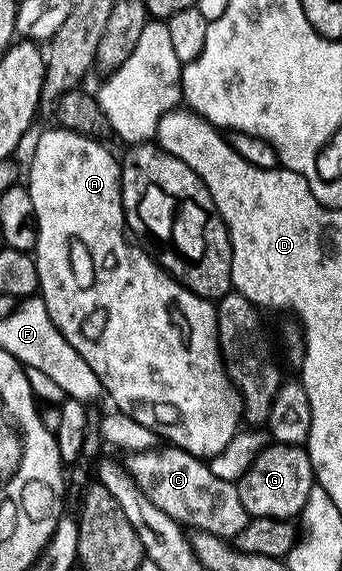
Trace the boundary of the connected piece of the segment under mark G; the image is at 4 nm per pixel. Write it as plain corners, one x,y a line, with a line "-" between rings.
277,443
265,447
237,481
237,487
248,517
268,516
274,520
298,517
309,498
309,490
316,487
315,471
306,447

